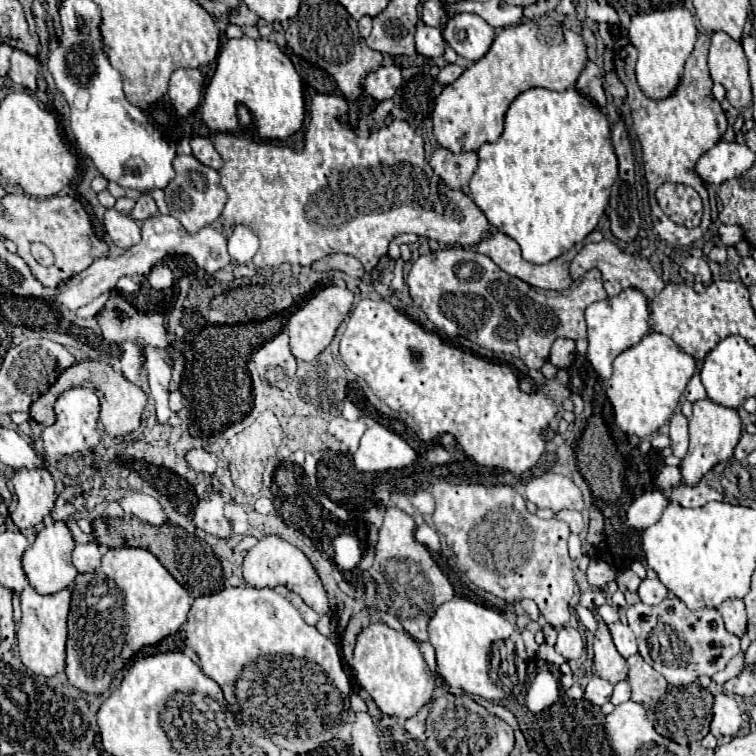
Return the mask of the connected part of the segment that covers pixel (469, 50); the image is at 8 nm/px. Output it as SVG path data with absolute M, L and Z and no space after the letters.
M473 13L455 15L447 23L443 35L445 35L445 41L457 51L457 55L469 61L481 59L489 51L495 37L493 27Z

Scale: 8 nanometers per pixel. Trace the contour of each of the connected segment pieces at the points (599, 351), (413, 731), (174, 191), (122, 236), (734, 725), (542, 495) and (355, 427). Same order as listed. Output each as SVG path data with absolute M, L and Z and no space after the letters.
M627 287L617 297L609 297L605 301L597 301L589 305L585 311L585 321L589 329L587 359L601 379L609 379L613 359L627 347L639 343L639 339L649 333L649 299L643 295L643 291L635 287Z
M425 705L415 717L411 717L403 723L407 733L413 735L413 739L417 739L417 741L425 741L425 719L427 719L429 709L431 709L431 705Z
M177 155L173 167L177 171L177 177L165 187L165 201L169 205L169 215L179 219L179 223L187 231L197 233L199 229L211 225L221 215L227 201L227 193L219 183L219 173L199 163L193 155Z
M107 209L103 223L105 223L105 231L111 237L111 241L121 249L129 249L141 239L141 229L137 221L131 219L127 213L121 213L117 209Z
M725 693L715 695L711 733L717 739L731 739L743 727L743 715L737 701Z
M543 473L541 477L535 477L527 483L525 491L527 499L533 501L537 507L547 507L553 511L561 509L583 509L583 495L579 487L565 475L559 473Z
M335 417L331 423L329 423L329 433L333 437L337 437L341 443L345 443L349 447L351 453L357 451L359 447L359 439L361 435L365 433L367 425L363 419L357 419L357 421L347 421L343 417Z

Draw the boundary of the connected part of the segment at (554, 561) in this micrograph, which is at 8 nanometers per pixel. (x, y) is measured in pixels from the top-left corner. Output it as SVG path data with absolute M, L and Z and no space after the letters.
M439 479L431 485L431 495L435 497L435 511L433 511L433 525L435 529L445 535L447 547L453 551L455 565L461 573L469 577L479 589L509 601L519 603L521 599L531 599L537 603L541 615L555 627L561 629L571 619L571 597L575 589L575 575L573 575L573 561L567 553L567 539L571 529L565 521L559 519L539 519L537 515L527 511L525 499L509 485L455 485Z

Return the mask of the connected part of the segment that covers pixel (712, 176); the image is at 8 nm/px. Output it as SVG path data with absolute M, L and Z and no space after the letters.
M719 141L713 149L703 153L695 165L695 173L709 185L721 185L739 177L755 161L755 153L743 143Z

